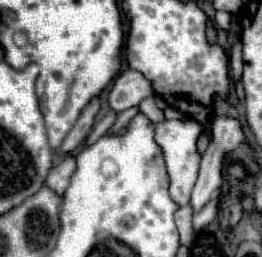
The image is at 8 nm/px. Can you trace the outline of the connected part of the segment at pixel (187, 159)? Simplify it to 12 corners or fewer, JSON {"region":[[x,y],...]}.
{"region":[[194,118],[156,124],[170,174],[170,196],[186,206],[198,178]]}

